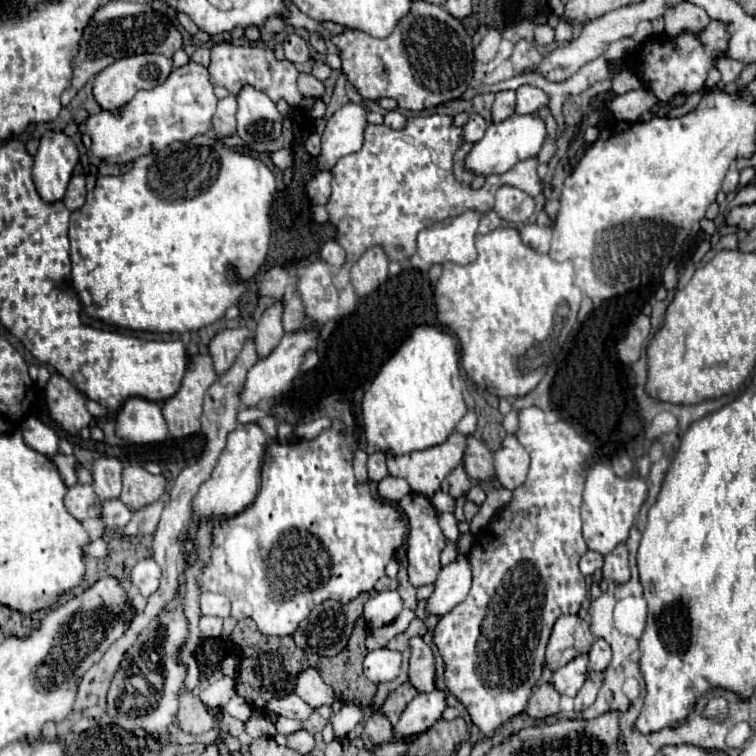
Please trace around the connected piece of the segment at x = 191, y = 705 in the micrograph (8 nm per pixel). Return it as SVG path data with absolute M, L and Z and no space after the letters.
M192 692L182 694L180 708L178 708L178 726L186 734L202 734L202 732L208 732L214 724L216 724L214 722L214 716L200 702L198 696L194 696Z

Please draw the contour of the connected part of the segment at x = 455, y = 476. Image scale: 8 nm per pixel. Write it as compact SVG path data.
M458 466L458 468L454 468L448 476L446 476L446 486L450 486L450 492L448 494L452 494L454 498L460 498L462 494L468 494L468 490L470 490L470 486L472 486L472 480L468 478L468 474Z

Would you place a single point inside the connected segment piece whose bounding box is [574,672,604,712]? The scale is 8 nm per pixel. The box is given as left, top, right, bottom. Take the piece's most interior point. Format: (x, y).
(587, 695)

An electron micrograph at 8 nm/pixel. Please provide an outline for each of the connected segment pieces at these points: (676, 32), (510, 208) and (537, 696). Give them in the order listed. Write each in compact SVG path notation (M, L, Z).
M684 1L666 10L664 22L666 22L664 34L668 38L674 38L680 36L682 32L700 34L706 28L706 24L710 24L710 18L703 8Z
M502 186L496 192L494 212L498 212L498 216L506 222L526 222L534 212L534 198L526 196L526 192L522 192L520 188Z
M550 682L540 684L530 696L526 712L536 720L546 718L548 714L558 714L560 712L560 694L556 692L556 688Z

